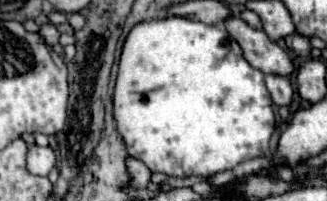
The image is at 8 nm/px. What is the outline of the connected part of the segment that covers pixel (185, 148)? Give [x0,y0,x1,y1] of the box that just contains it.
[114,17,274,177]

